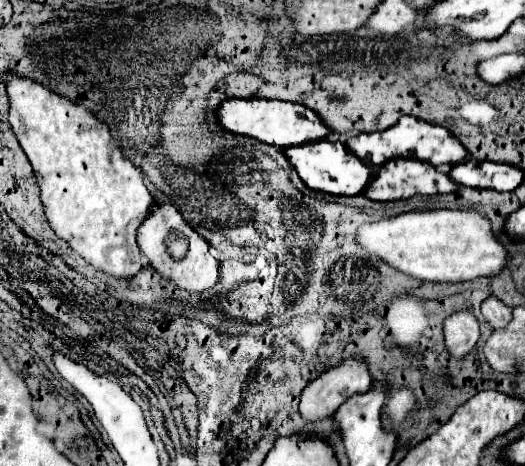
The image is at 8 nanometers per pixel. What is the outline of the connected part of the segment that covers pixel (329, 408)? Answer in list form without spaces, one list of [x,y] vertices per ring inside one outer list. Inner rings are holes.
[[[348,359],[340,367],[324,371],[318,379],[314,379],[312,383],[306,385],[306,389],[300,395],[300,417],[310,423],[322,421],[326,417],[330,417],[342,403],[346,403],[354,395],[364,395],[370,387],[372,387],[372,379],[368,375],[364,361],[362,359]]]

